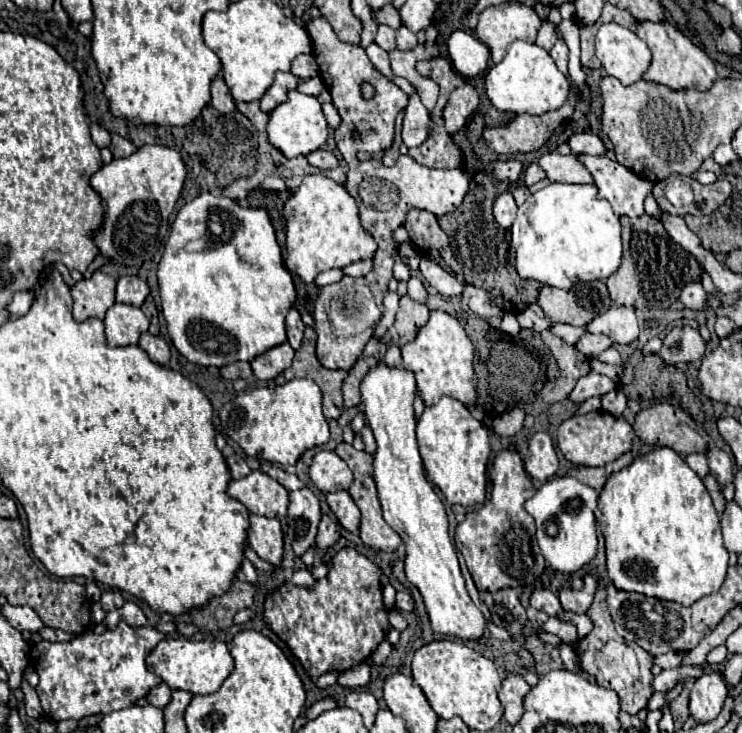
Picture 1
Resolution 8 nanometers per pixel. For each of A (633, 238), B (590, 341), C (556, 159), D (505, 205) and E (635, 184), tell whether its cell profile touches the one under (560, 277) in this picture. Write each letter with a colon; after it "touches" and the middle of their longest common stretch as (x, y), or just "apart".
A: touches (613, 273)
B: apart
C: touches (571, 183)
D: touches (515, 217)
E: touches (606, 199)

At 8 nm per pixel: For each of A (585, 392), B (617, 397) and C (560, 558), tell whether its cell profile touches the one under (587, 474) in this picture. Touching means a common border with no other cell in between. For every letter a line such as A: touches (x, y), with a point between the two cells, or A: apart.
A: apart
B: apart
C: touches (581, 482)

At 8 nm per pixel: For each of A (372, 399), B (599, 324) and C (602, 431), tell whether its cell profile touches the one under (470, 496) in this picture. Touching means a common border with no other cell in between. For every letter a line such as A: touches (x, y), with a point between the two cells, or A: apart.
A: touches (420, 455)
B: apart
C: apart

